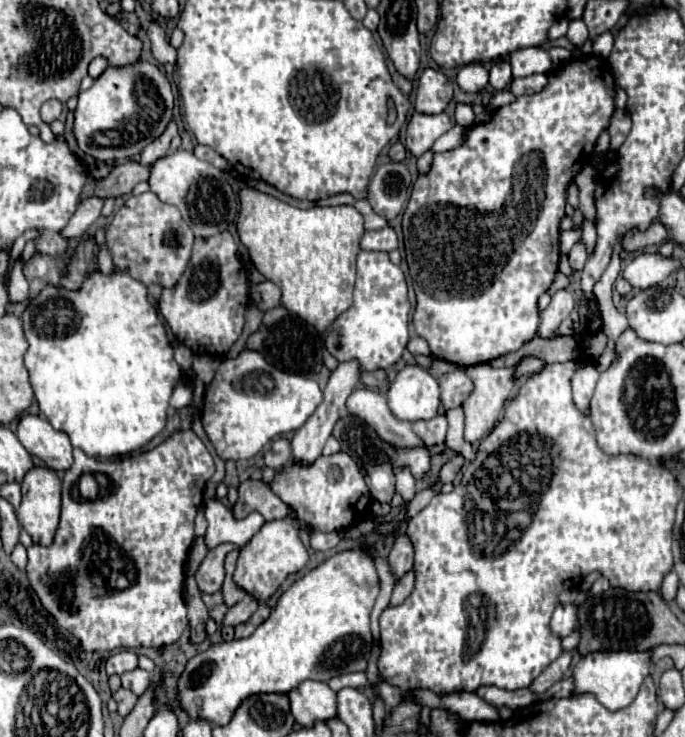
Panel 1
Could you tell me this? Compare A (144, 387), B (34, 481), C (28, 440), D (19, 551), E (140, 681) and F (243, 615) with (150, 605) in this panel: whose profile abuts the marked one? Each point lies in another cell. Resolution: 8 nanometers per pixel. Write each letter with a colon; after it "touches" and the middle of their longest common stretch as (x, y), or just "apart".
A: touches (104, 458)
B: touches (58, 518)
C: touches (72, 461)
D: touches (26, 558)
E: apart
F: apart

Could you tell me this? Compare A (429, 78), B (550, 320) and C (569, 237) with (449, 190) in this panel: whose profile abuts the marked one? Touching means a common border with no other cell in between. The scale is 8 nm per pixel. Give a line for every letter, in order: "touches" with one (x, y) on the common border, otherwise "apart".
A: apart
B: touches (538, 324)
C: touches (559, 242)

